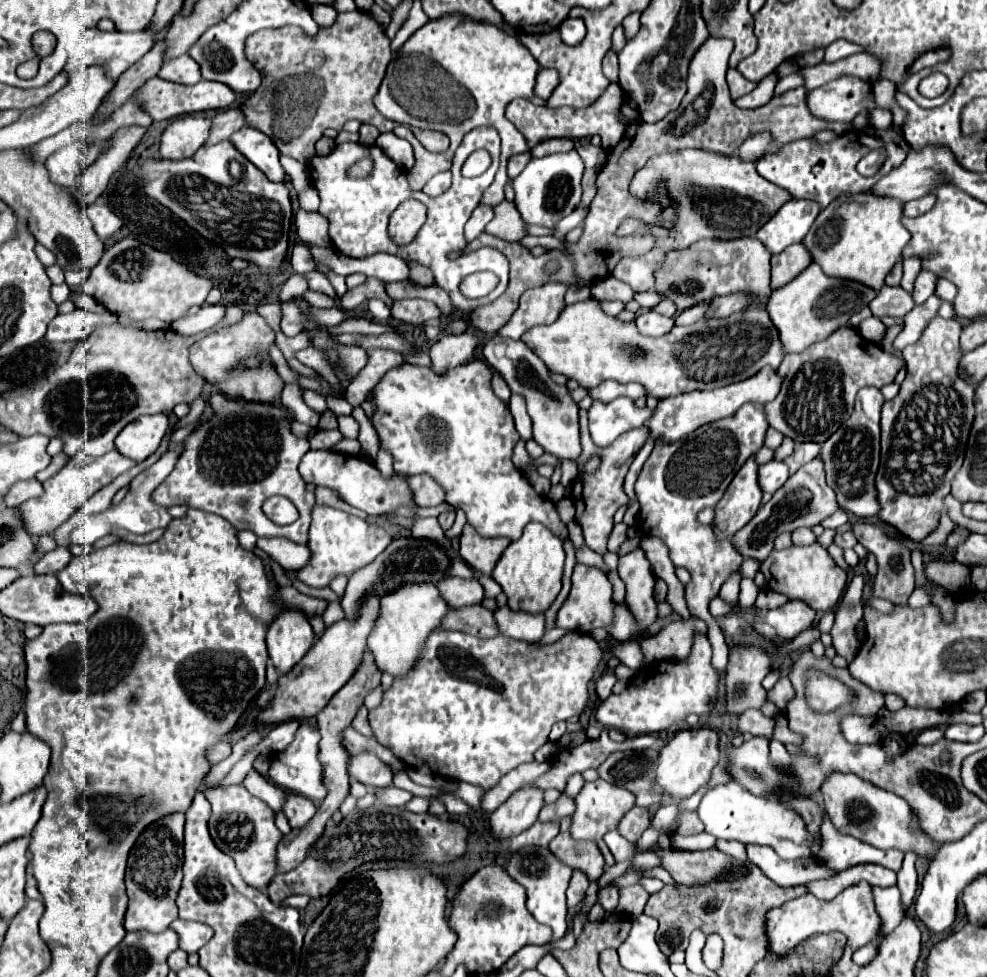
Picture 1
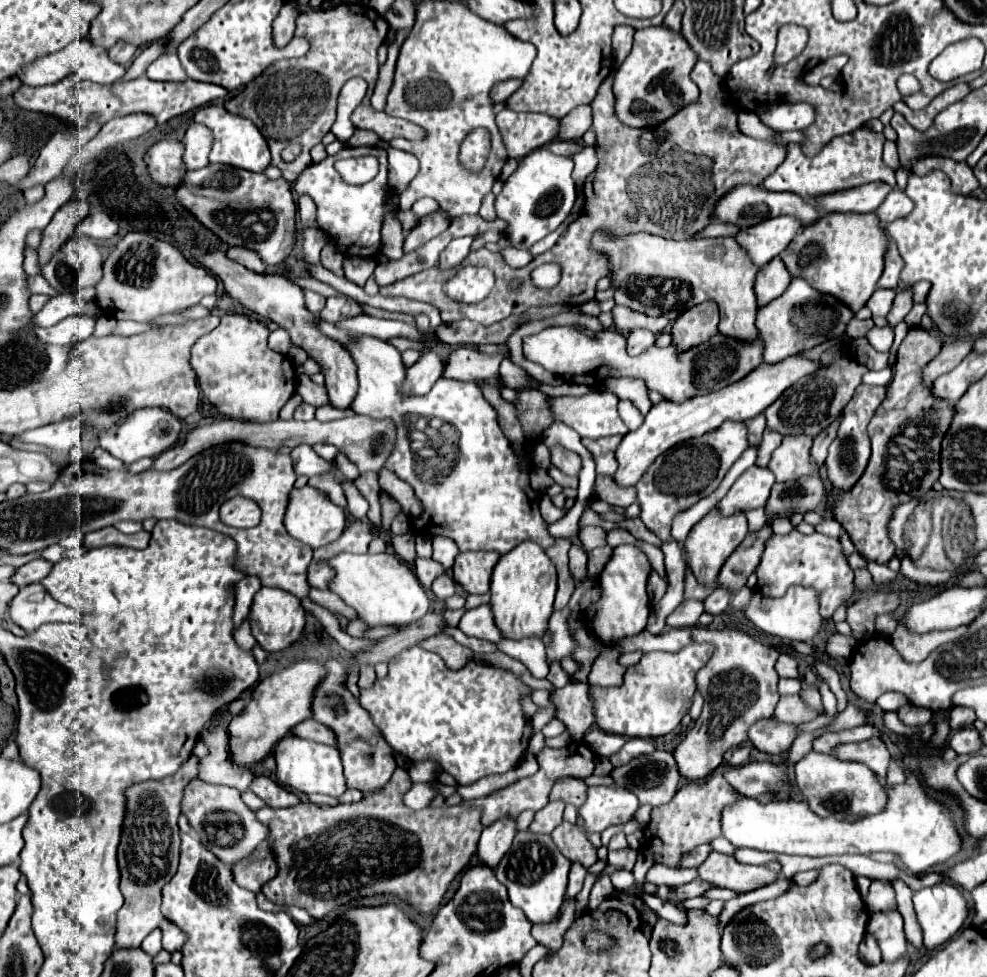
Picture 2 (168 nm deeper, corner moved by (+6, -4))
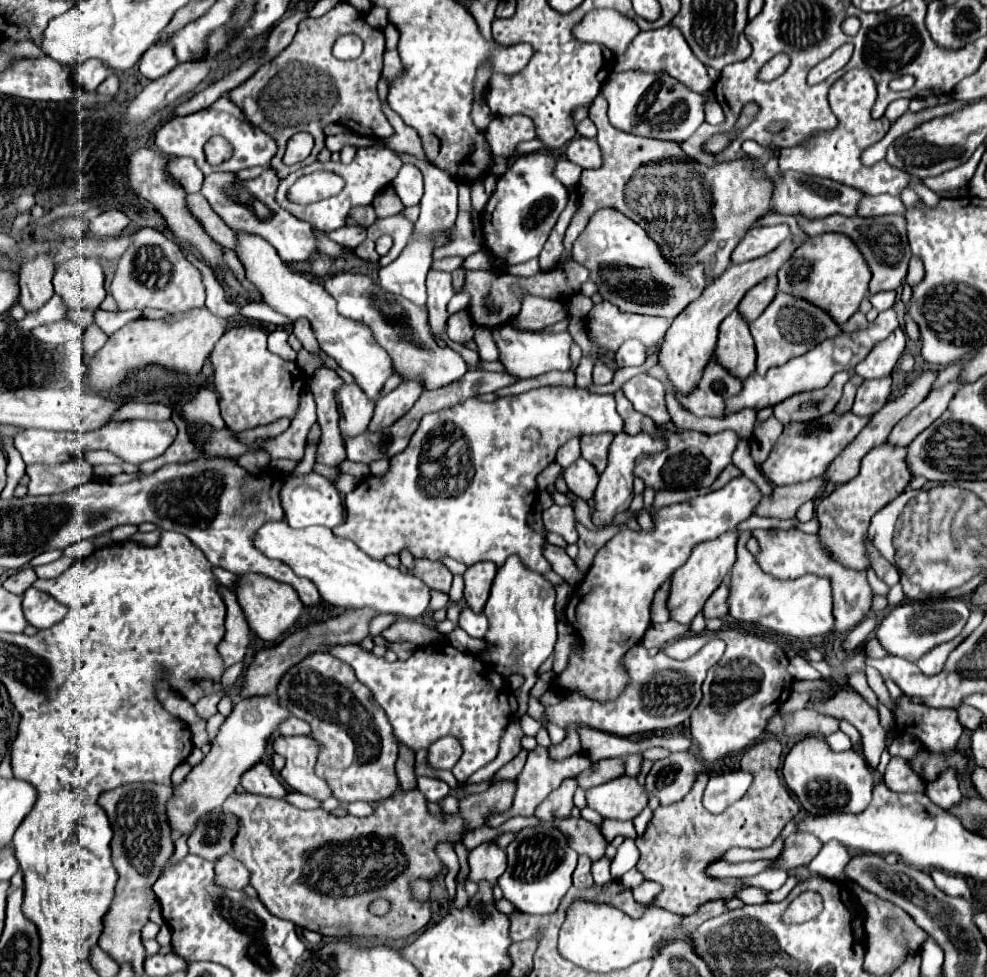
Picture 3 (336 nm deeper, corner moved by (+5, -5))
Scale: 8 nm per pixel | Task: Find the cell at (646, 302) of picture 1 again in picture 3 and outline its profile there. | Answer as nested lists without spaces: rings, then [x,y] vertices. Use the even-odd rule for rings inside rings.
[[[575,295],[571,301],[567,301],[567,309],[569,309],[569,315],[571,317],[577,317],[577,319],[585,319],[587,313],[591,311],[593,307],[593,301],[585,295]]]

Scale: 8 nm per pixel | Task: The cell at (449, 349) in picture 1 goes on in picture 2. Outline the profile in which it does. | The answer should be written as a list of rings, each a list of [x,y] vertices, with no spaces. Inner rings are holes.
[[[432,350],[424,352],[420,356],[420,360],[406,370],[406,384],[402,384],[402,388],[406,388],[406,392],[414,392],[414,394],[430,392],[430,388],[442,376],[444,366],[446,366],[446,362],[442,360],[440,354],[436,354]]]

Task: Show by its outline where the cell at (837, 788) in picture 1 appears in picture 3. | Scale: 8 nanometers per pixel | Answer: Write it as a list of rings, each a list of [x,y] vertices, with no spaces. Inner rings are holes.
[[[803,737],[801,741],[797,741],[791,751],[785,755],[783,761],[783,777],[787,787],[797,795],[799,803],[803,809],[815,813],[815,815],[829,815],[829,813],[861,813],[863,809],[867,809],[867,805],[871,803],[871,791],[873,791],[873,775],[871,769],[867,765],[867,761],[853,749],[849,751],[831,751],[831,747],[819,739],[819,737]]]

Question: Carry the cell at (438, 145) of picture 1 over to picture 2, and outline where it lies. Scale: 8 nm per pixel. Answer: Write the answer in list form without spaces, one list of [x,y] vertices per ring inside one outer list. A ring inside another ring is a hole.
[[[362,2],[340,3],[338,8],[310,12],[308,16],[300,14],[296,20],[296,36],[306,36],[310,40],[310,52],[298,60],[278,60],[270,64],[262,72],[260,84],[258,80],[254,80],[254,84],[248,84],[238,96],[224,102],[224,108],[228,112],[254,122],[254,126],[268,142],[268,148],[272,152],[272,166],[278,166],[288,182],[294,182],[302,174],[302,170],[310,164],[310,148],[318,144],[326,132],[330,132],[336,120],[338,92],[344,82],[354,76],[360,76],[368,82],[368,92],[352,114],[352,122],[356,128],[372,130],[384,142],[390,142],[396,136],[402,136],[406,140],[422,140],[426,136],[424,128],[410,124],[408,120],[376,112],[370,106],[370,96],[374,92],[380,72],[376,50],[386,40],[388,28],[388,22]],[[288,144],[302,146],[302,152],[292,162],[280,158],[282,150]]]

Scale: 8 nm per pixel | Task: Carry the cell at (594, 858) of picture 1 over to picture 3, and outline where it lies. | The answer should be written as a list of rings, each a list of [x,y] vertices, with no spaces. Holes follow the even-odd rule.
[[[567,817],[559,823],[559,829],[579,855],[589,855],[593,861],[605,855],[607,841],[595,823],[585,821],[583,817]]]

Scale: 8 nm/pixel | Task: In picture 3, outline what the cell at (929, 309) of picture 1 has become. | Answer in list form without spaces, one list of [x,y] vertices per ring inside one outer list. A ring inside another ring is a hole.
[[[843,371],[837,373],[831,379],[831,385],[811,391],[811,393],[797,393],[789,397],[787,401],[775,405],[775,417],[781,423],[787,421],[813,421],[815,417],[821,417],[823,413],[829,413],[835,409],[843,395],[843,385],[849,381],[851,373]]]

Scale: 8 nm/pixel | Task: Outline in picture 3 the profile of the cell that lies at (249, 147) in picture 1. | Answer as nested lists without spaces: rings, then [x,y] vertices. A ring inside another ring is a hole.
[[[219,97],[211,107],[185,115],[185,117],[173,117],[171,121],[163,123],[157,133],[155,133],[155,145],[163,155],[173,155],[173,157],[191,157],[199,165],[199,169],[209,175],[217,171],[229,171],[237,173],[247,167],[267,167],[269,161],[277,153],[277,141],[269,135],[263,133],[259,127],[251,125],[245,117],[243,111],[229,99],[229,97]],[[221,135],[233,145],[233,157],[225,161],[223,165],[209,165],[203,155],[203,145],[209,141],[209,137]]]

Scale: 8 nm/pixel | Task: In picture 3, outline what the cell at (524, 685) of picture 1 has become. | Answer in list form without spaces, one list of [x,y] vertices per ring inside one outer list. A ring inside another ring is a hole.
[[[357,643],[327,645],[327,651],[351,665],[357,679],[373,689],[375,701],[385,709],[395,737],[413,751],[427,749],[443,735],[453,735],[463,745],[463,757],[453,767],[459,783],[499,753],[499,739],[509,723],[511,707],[505,681],[471,653],[457,651],[449,643],[433,643],[415,649],[407,661],[389,663]]]

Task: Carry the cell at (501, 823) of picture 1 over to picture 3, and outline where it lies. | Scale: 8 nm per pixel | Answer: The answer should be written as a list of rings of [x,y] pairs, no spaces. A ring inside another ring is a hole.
[[[483,843],[469,851],[469,881],[487,881],[497,883],[499,875],[507,867],[507,855],[493,843]]]

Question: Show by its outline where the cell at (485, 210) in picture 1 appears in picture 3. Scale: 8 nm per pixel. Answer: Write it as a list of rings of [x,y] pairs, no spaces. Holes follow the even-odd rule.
[[[429,271],[427,275],[427,309],[429,309],[429,325],[433,335],[443,335],[447,329],[447,303],[453,297],[451,273]]]

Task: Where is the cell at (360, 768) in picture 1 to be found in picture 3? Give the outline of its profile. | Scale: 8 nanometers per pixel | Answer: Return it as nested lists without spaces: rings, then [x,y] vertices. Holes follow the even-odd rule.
[[[327,651],[309,653],[309,657],[287,669],[275,695],[281,707],[309,723],[309,737],[319,747],[315,773],[329,785],[337,801],[379,803],[395,793],[399,787],[395,775],[397,739],[385,711],[379,709],[371,689],[355,677],[351,665],[331,657]]]

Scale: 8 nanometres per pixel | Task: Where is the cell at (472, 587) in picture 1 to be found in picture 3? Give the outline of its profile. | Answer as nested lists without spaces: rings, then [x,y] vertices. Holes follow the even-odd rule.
[[[415,561],[415,569],[409,571],[411,575],[417,575],[423,583],[427,583],[431,589],[447,593],[451,589],[453,573],[443,563],[433,561]]]

